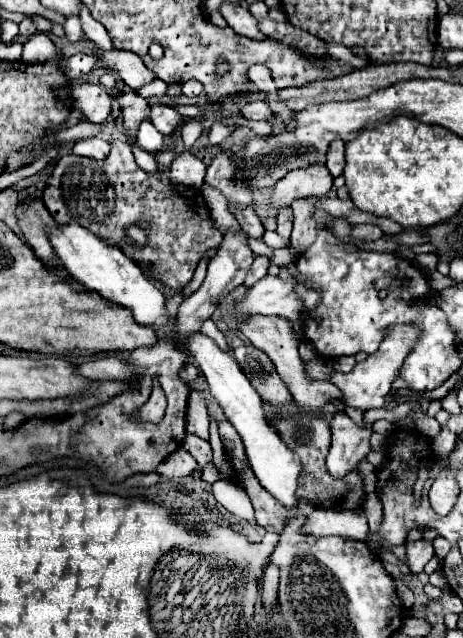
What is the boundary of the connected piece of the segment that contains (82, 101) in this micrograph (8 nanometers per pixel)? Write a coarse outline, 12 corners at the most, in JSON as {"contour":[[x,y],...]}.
{"contour":[[69,85],[71,105],[91,123],[111,113],[103,85]]}

